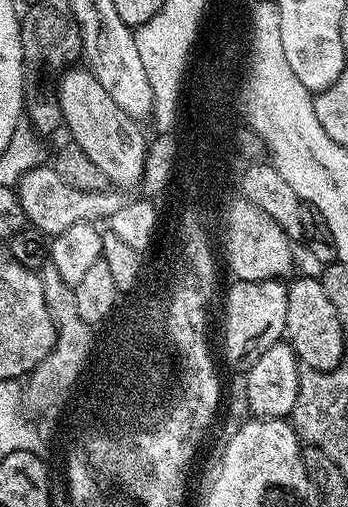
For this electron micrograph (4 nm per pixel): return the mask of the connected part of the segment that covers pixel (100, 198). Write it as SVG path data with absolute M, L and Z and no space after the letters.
M41 164L25 172L18 183L18 193L25 219L45 236L66 232L66 228L71 228L74 224L100 224L103 223L103 218L104 221L110 220L114 212L118 212L118 208L122 208L126 201L125 195L120 195L123 193L112 188L102 192L82 192L82 188L66 184L66 180L62 180L62 176L58 176L58 172L47 164Z

